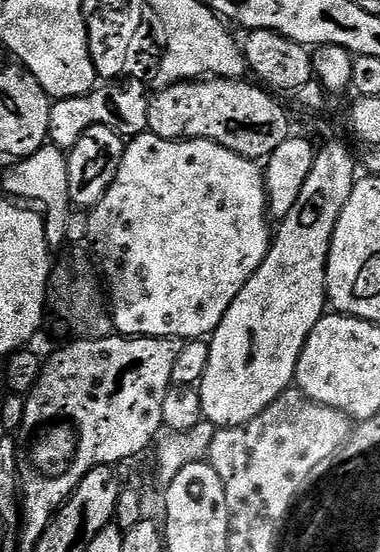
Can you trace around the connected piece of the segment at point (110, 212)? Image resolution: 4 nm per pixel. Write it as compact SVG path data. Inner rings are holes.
M148 131L140 133L137 137L132 138L125 146L125 154L123 155L123 163L119 163L119 171L115 175L115 179L111 183L111 187L103 195L103 199L98 205L92 206L89 218L89 236L88 244L93 244L91 248L92 256L95 258L96 264L99 266L100 272L103 274L104 284L107 286L107 301L111 306L113 315L113 328L122 337L164 337L166 339L205 339L208 338L216 328L219 327L220 321L227 314L227 309L234 303L235 297L239 295L244 285L257 272L260 264L263 263L264 257L268 255L271 242L271 218L269 215L269 197L265 193L265 174L262 166L256 160L239 155L235 151L231 151L227 147L217 145L213 141L202 141L200 139L182 139L179 141L165 141L159 135Z

